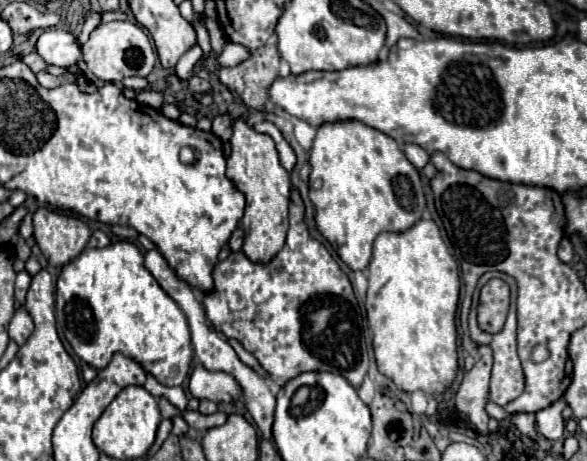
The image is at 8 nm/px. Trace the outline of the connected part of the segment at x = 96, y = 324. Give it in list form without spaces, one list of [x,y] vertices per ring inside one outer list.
[[[112,242],[106,248],[86,248],[78,258],[68,262],[56,282],[56,324],[72,346],[74,354],[96,370],[102,370],[114,352],[122,352],[142,364],[164,386],[180,386],[188,376],[192,346],[186,314],[160,288],[144,266],[144,254],[132,242]]]

